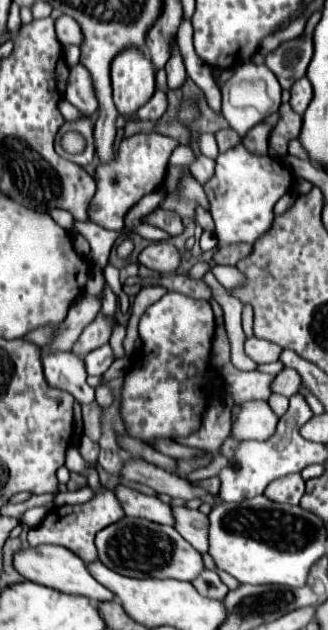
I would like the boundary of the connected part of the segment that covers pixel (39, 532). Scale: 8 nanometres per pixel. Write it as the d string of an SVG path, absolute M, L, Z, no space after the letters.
M102 489L96 493L96 497L88 503L82 505L62 505L62 507L54 507L40 525L36 525L34 529L28 531L28 543L30 547L38 547L38 545L62 545L66 549L70 549L72 553L76 553L80 559L84 559L86 563L94 563L98 561L98 551L94 545L94 537L98 531L102 531L104 527L120 521L124 517L122 505L118 503L118 499L114 499L114 493L108 489Z

